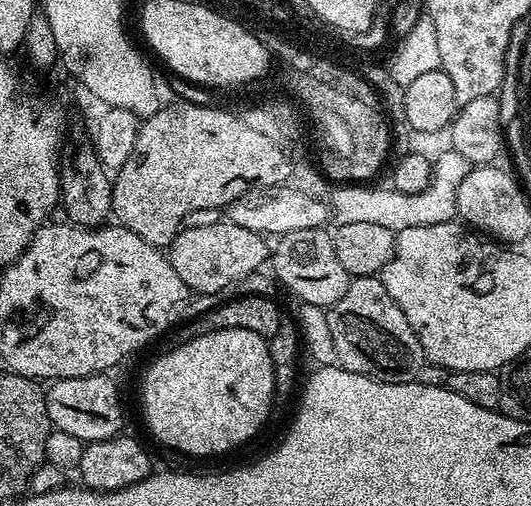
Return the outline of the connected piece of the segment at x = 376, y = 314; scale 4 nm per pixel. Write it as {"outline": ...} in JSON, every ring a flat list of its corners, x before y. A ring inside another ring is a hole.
{"outline":[[360,275,352,278,345,289,345,297,337,301,327,311,329,330,339,358,338,366,346,371,361,373,381,383,414,383,418,380,419,370,423,368,425,356,409,321,405,321,405,313,389,297,389,289,385,289,382,278,373,275]]}

